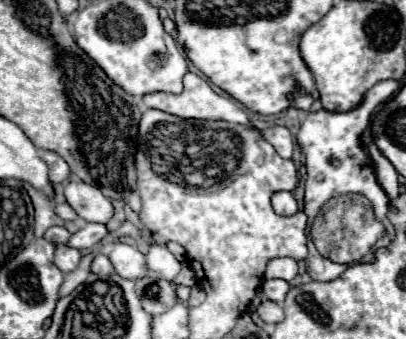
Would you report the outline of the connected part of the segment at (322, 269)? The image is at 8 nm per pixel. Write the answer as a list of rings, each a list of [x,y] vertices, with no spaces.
[[[310,240],[308,246],[310,246],[310,254],[306,258],[306,266],[312,280],[336,280],[346,270],[344,264],[334,264],[328,258],[322,258]]]

